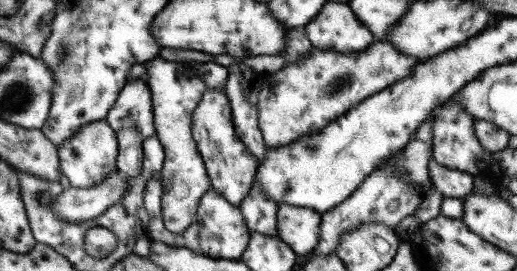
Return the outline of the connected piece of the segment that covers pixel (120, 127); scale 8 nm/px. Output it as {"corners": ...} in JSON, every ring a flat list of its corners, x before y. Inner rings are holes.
{"corners":[[141,78,129,79,107,113,105,121,113,128,118,139,117,170,127,177,137,177,142,172,144,141,156,134,152,105,151,89,146,81]]}

